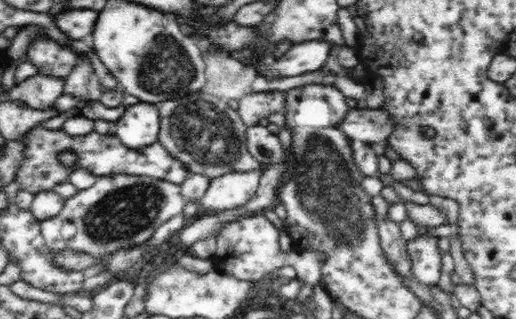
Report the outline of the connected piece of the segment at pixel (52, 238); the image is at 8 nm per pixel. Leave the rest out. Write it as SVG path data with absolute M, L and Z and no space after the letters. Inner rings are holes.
M119 171L113 175L99 175L96 182L85 190L77 190L73 198L64 200L57 216L40 221L45 244L50 250L71 247L101 255L128 243L143 242L167 220L181 214L186 199L179 183L150 175L130 174Z

